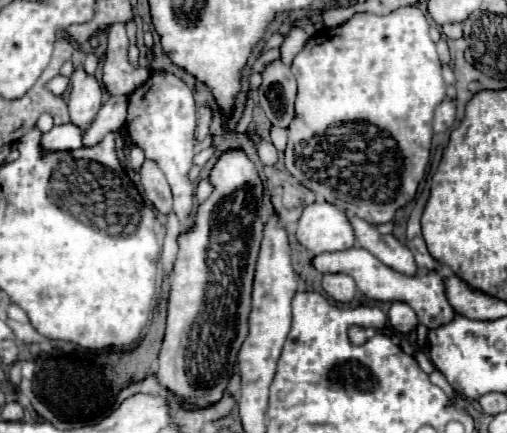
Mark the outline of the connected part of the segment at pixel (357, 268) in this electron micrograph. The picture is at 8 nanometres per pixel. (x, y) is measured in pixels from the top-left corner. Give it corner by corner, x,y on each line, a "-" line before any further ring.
350,248
350,250
342,250
342,252
330,252
330,254
318,254
314,258
314,268
322,274
326,272
346,272
356,280
358,290
372,298
372,300
382,300
382,302
404,302
412,306
412,310
416,312
418,320
426,326
426,328
438,328
446,322
450,322
454,318
454,308
446,298
446,290
444,290
444,278
436,272
436,270
418,270
414,276
406,276
400,274
392,268
388,268
386,264
382,264
376,256
372,256
368,250
364,248

